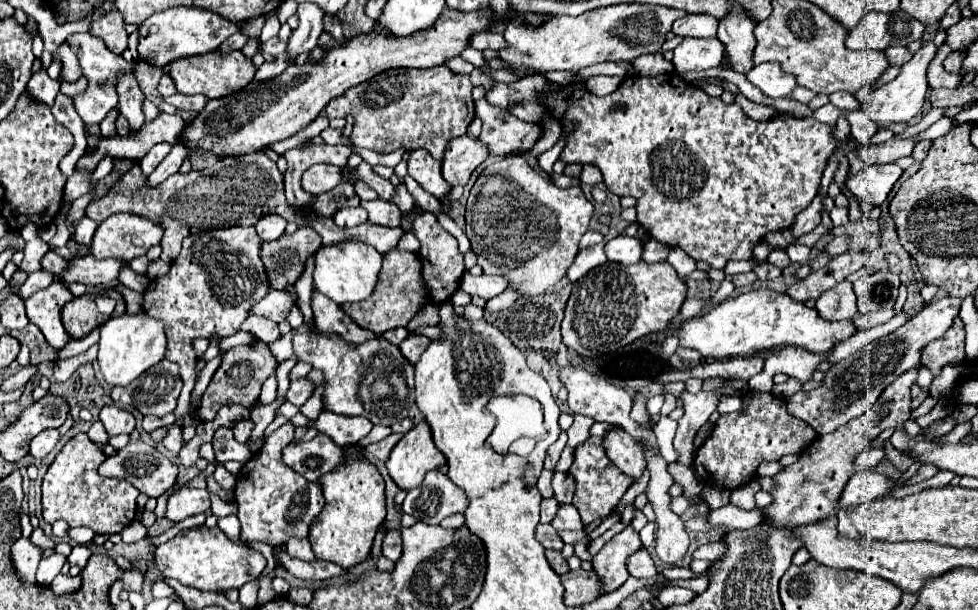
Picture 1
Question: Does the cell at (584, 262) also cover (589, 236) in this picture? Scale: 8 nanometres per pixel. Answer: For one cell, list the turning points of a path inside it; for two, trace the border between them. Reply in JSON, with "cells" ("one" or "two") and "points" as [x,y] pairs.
{"cells":"two","points":[[580,251],[585,250],[585,248],[589,248],[589,246],[595,246],[595,244],[600,244],[604,241]]}

